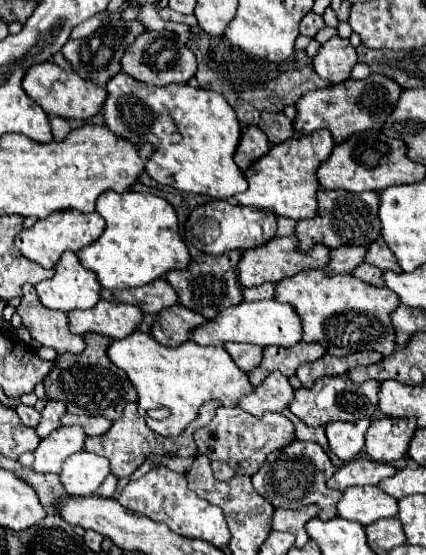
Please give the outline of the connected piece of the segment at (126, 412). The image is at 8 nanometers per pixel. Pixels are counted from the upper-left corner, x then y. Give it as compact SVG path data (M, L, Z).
M127 403L125 409L123 409L121 419L117 419L117 421L109 427L107 433L103 433L103 435L99 435L99 437L87 437L87 439L85 439L85 449L87 449L89 453L95 453L95 455L101 455L101 457L109 459L111 473L121 479L121 477L129 477L151 453L160 456L176 454L180 457L195 458L198 449L192 437L193 432L194 429L192 426L189 426L186 428L185 433L175 438L163 437L157 435L157 433L151 433L151 429L147 429L145 419L143 419L143 417L139 415L139 411L137 411L137 405L135 405L135 403Z

